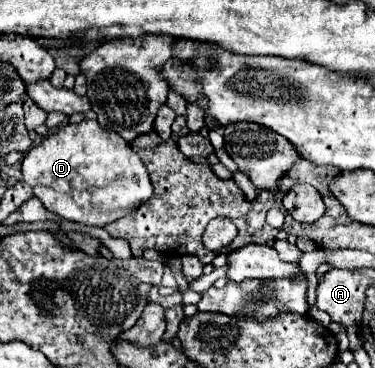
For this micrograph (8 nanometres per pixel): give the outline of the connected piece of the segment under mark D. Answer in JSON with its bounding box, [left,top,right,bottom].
[22,120,152,226]

